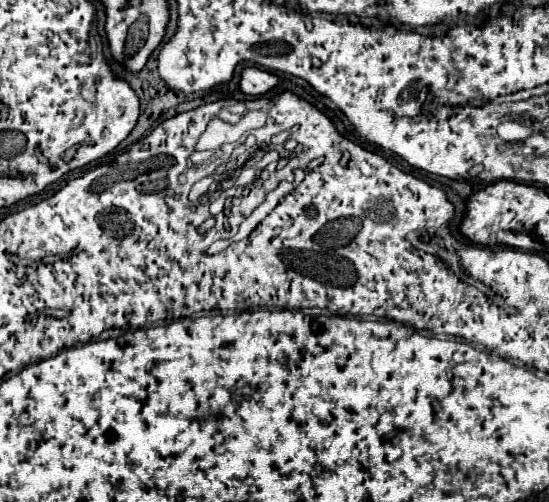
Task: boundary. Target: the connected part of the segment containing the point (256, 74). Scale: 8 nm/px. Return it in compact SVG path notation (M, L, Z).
M246 67L238 81L238 89L244 95L264 95L266 91L270 91L276 85L278 85L278 77L270 71L258 69L258 67Z

